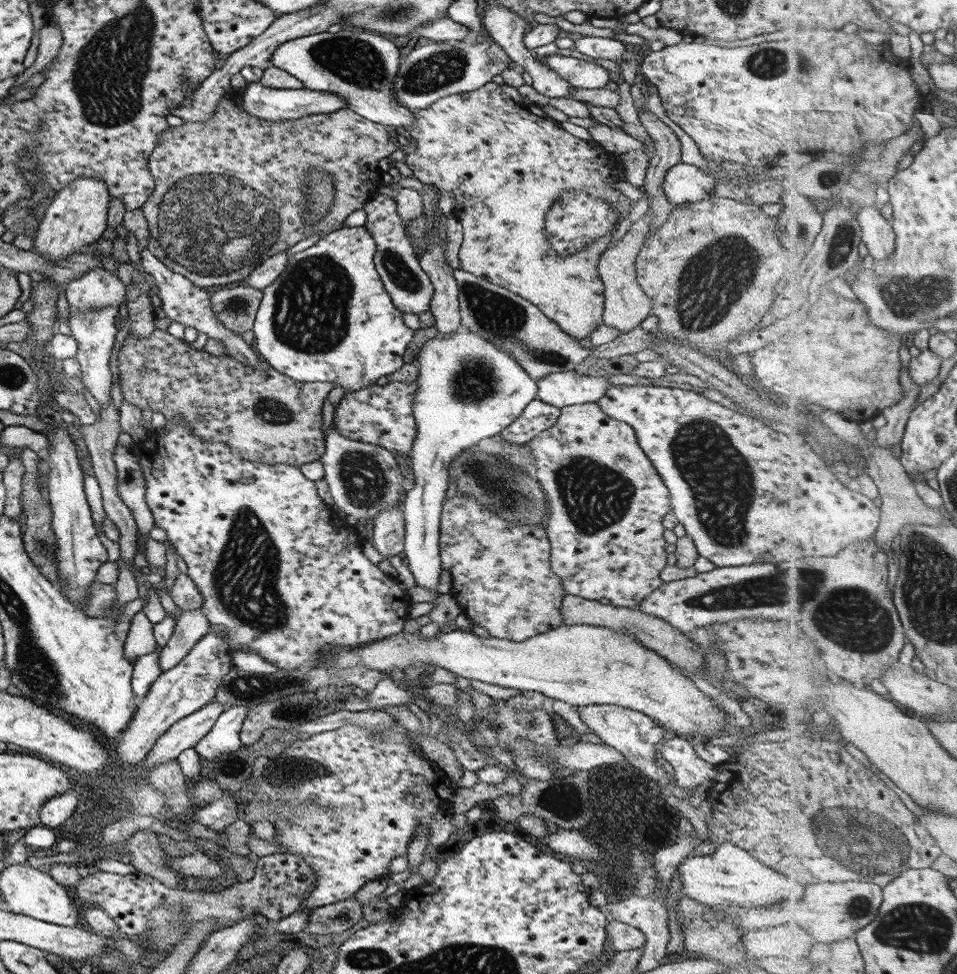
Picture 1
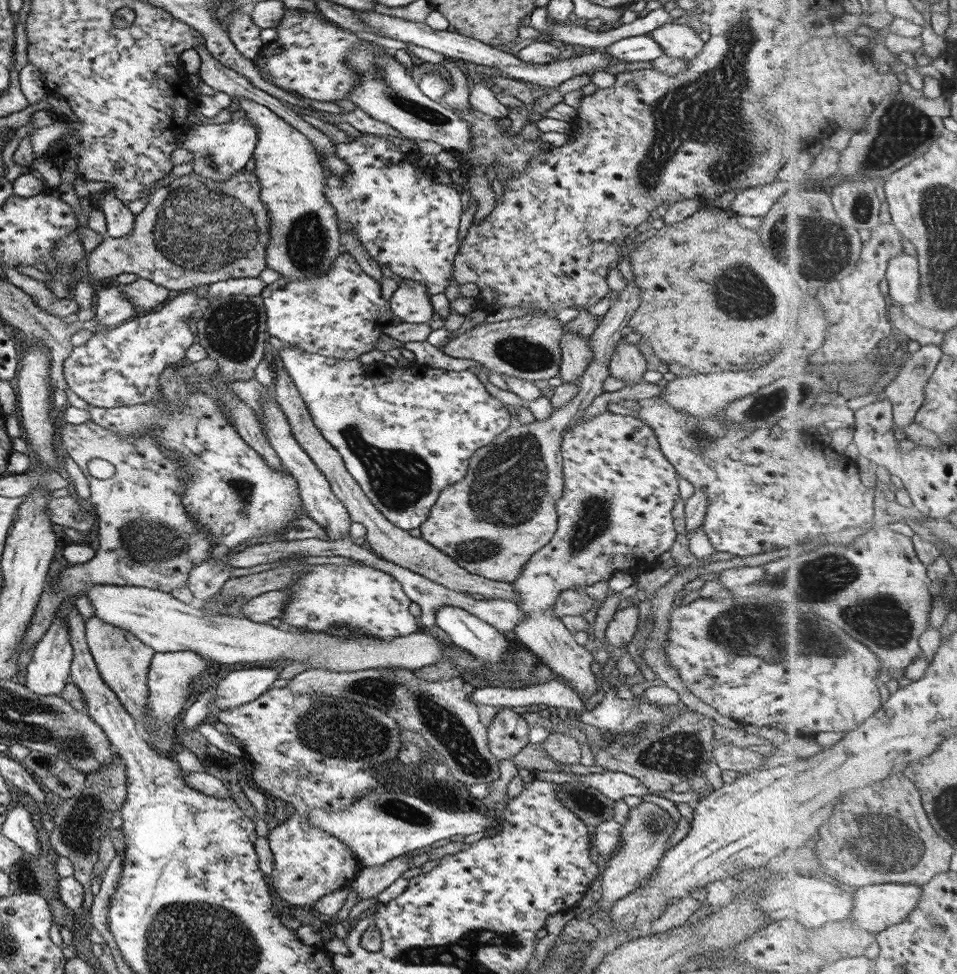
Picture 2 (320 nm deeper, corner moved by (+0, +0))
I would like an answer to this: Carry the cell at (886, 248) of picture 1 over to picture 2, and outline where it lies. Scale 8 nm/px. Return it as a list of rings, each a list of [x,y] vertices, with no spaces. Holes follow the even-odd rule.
[[[901,254],[893,257],[888,263],[886,280],[890,287],[889,295],[896,304],[917,304],[920,301],[919,287],[921,287],[921,278],[919,278],[919,260],[909,254]]]

